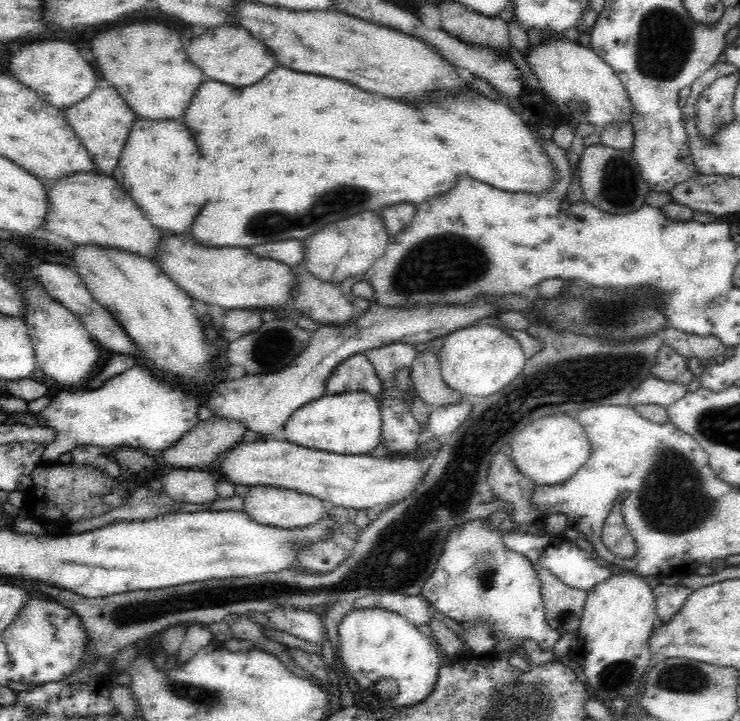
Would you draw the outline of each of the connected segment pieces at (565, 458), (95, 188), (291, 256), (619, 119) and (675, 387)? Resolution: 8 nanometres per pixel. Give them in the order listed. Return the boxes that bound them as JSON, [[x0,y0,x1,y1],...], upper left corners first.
[[510,413,591,485],[44,172,162,261],[248,240,304,267],[524,35,632,131],[629,376,687,406]]

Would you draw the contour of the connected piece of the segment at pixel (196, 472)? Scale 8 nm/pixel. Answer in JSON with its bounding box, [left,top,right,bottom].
[161,467,219,508]

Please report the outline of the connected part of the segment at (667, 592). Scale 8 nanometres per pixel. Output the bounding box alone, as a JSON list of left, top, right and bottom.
[653,583,692,623]

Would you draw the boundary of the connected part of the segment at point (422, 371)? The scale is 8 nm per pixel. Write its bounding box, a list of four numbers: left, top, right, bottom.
[409,351,463,406]

